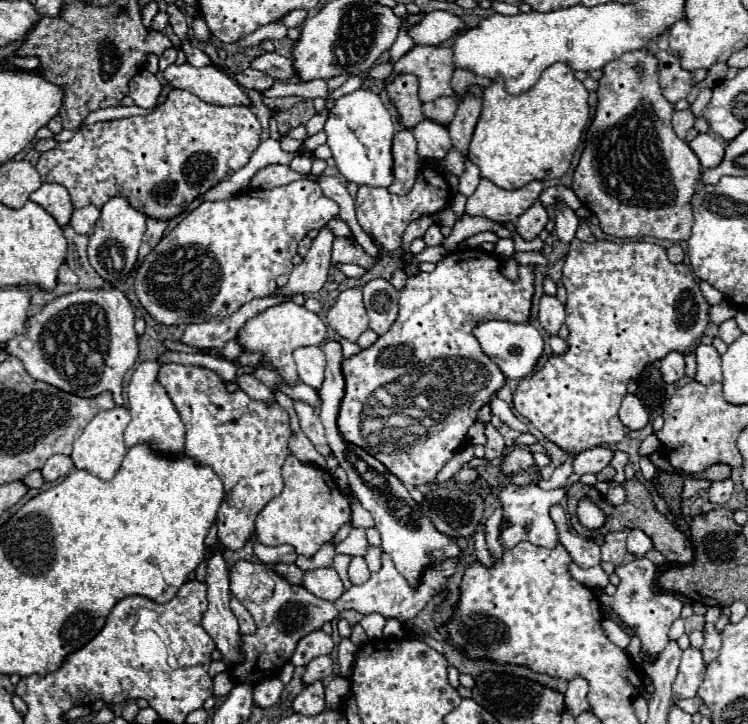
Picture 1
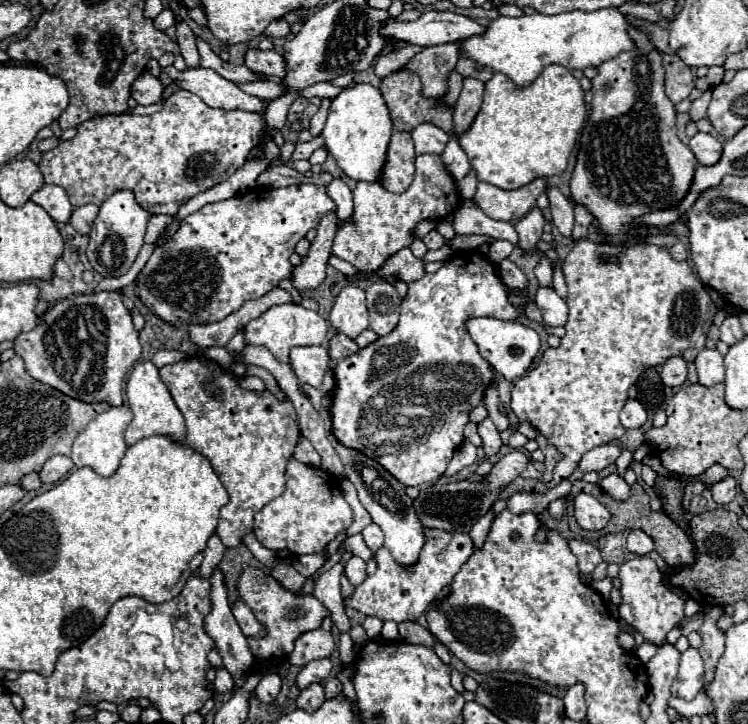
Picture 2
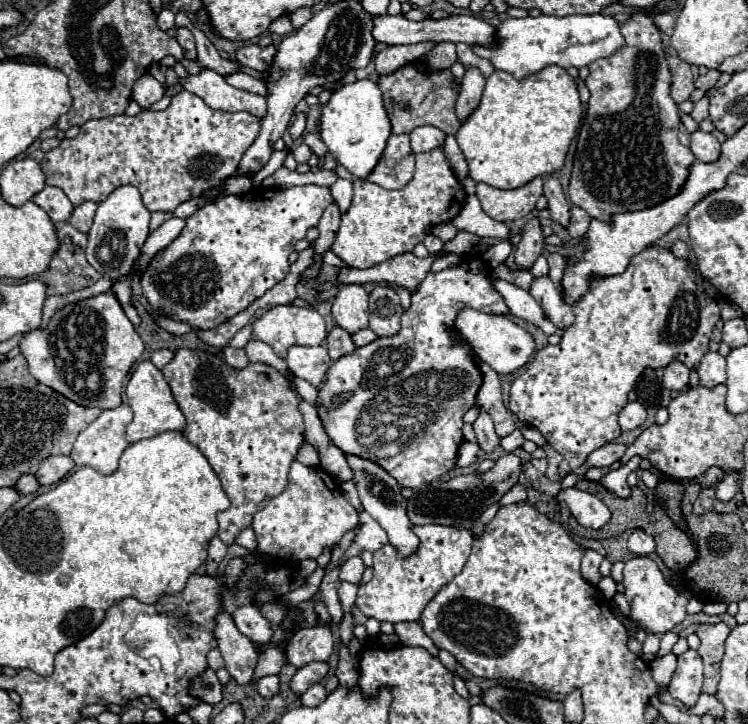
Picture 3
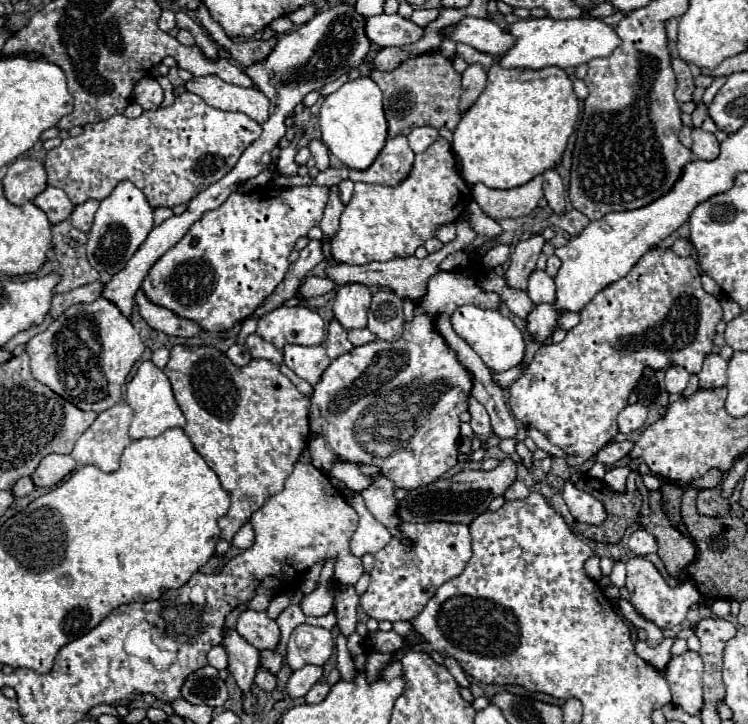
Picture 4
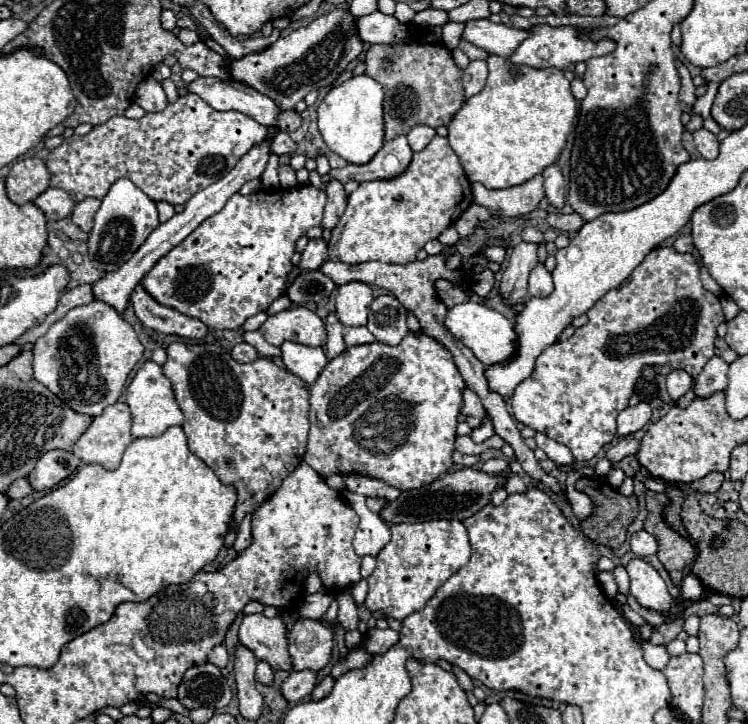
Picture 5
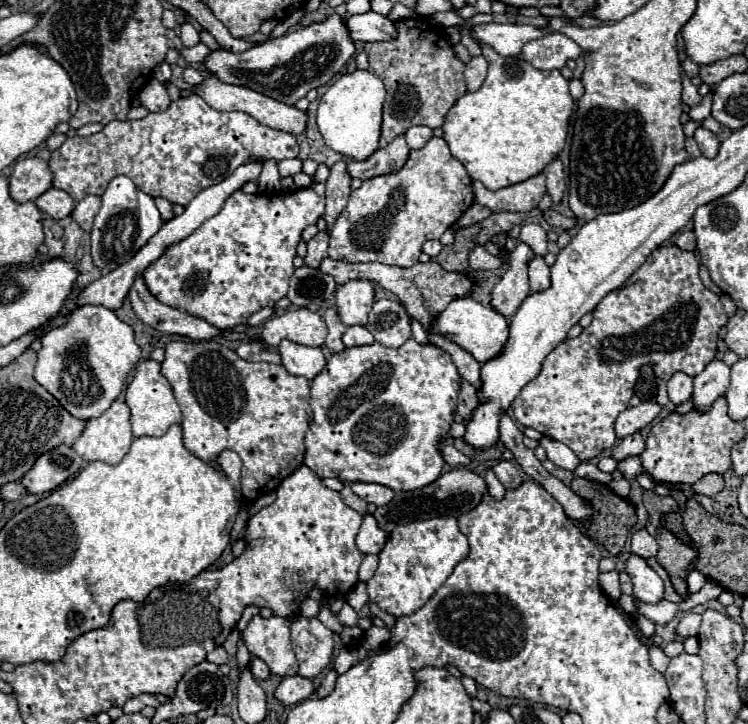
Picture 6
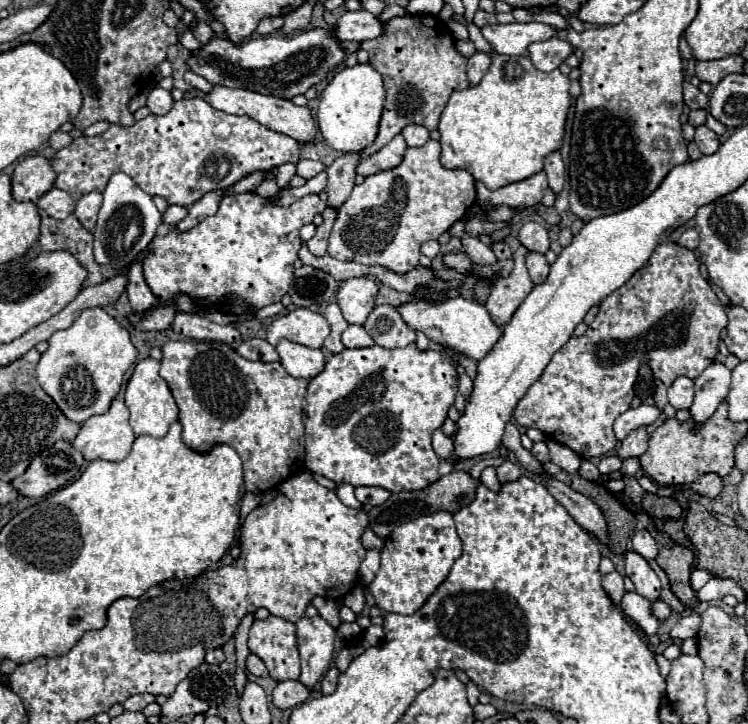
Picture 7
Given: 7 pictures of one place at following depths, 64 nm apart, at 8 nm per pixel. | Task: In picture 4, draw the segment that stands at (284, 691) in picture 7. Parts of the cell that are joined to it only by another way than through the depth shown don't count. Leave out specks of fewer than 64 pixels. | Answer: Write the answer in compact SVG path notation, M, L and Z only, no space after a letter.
M304 666L304 668L296 670L296 672L290 676L288 684L286 684L288 694L290 694L292 698L304 696L304 694L322 678L322 672L324 672L322 666Z

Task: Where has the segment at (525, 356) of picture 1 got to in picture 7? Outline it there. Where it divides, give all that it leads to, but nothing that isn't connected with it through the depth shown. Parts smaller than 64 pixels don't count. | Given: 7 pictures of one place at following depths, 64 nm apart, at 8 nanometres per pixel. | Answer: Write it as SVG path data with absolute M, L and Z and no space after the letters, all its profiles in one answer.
M452 298L440 304L430 304L426 300L412 300L398 306L398 310L402 312L402 318L408 322L410 328L422 330L432 342L448 346L476 362L482 360L502 336L502 328L490 318L486 306L476 300Z

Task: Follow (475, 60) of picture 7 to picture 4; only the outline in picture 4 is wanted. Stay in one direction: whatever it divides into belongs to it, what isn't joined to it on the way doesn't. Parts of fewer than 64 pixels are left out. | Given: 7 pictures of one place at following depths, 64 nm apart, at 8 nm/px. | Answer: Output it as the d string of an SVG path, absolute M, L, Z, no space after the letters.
M470 64L462 74L462 96L460 96L460 112L466 112L476 98L482 94L486 86L486 70L480 64Z

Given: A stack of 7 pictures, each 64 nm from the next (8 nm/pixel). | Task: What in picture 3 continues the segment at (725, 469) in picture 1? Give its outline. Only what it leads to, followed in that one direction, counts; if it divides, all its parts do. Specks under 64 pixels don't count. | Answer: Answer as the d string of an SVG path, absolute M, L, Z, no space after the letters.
M712 466L712 468L708 468L696 482L700 484L700 486L704 486L704 488L708 488L708 486L714 486L714 484L718 484L720 480L724 478L724 470L720 470L720 468L716 468L716 466Z

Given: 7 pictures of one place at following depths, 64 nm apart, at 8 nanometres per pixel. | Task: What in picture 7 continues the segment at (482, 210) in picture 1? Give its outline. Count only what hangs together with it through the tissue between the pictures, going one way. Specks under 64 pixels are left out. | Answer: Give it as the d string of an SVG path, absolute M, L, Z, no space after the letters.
M538 172L526 180L508 184L498 190L488 190L482 182L476 182L476 194L480 204L488 206L510 206L510 208L530 208L538 204L548 188L546 174Z

